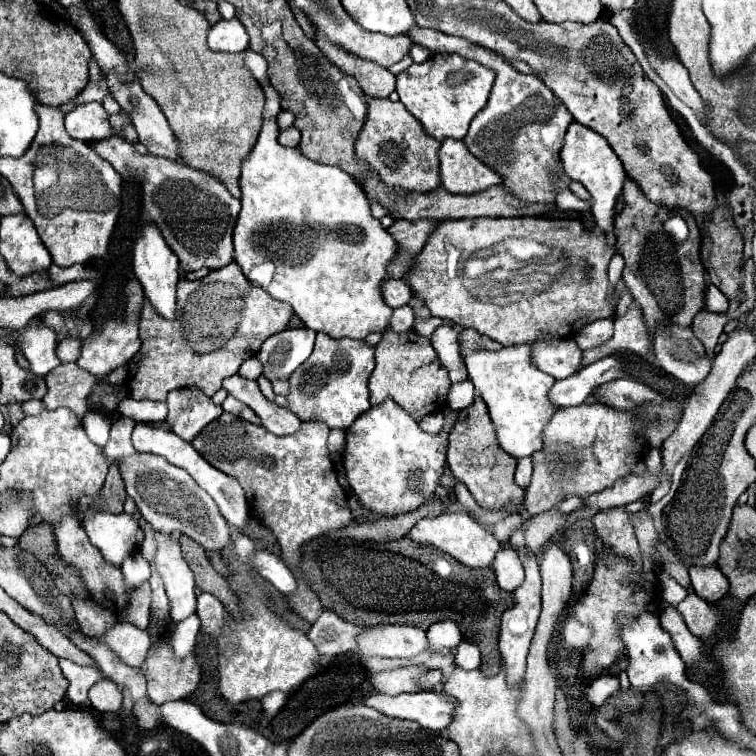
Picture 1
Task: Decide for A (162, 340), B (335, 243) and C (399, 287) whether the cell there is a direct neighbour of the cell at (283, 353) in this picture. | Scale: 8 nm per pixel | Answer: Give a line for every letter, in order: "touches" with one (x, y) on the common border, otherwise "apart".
A: touches (268, 337)
B: touches (310, 329)
C: apart

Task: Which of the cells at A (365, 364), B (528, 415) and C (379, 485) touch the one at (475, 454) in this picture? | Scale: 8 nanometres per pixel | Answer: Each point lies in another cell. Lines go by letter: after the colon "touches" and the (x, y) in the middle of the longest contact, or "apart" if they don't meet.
A: apart
B: touches (494, 429)
C: touches (447, 443)

